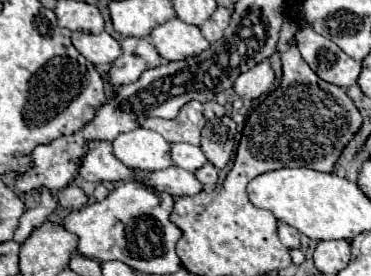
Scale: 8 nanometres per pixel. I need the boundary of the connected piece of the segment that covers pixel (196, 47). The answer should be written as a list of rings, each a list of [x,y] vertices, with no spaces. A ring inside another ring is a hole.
[[[170,19],[164,25],[154,27],[148,35],[148,41],[166,61],[182,61],[188,57],[196,57],[210,47],[210,43],[202,37],[196,25],[188,25],[180,19]]]

